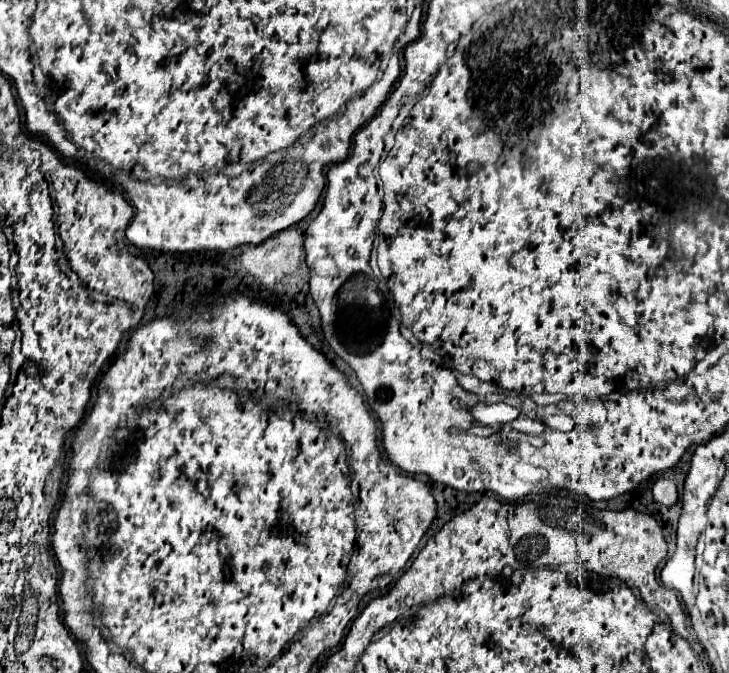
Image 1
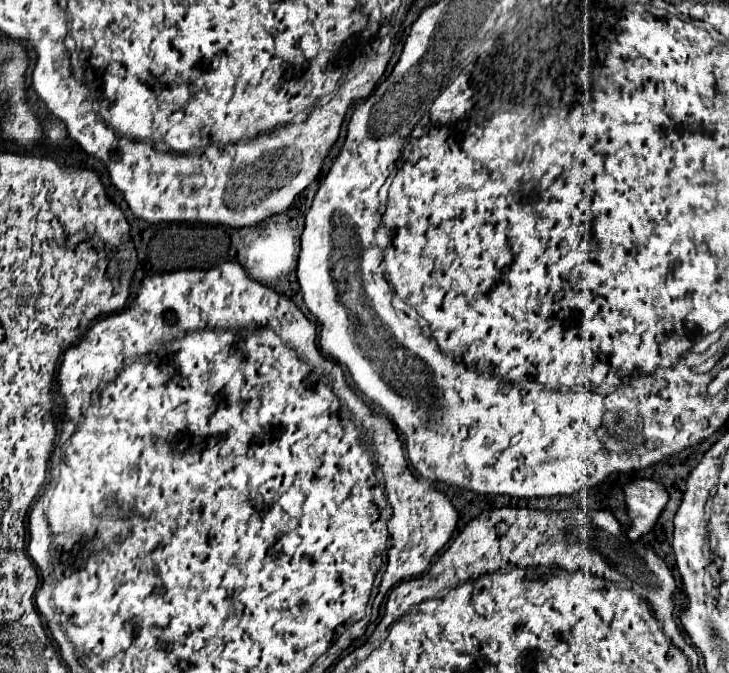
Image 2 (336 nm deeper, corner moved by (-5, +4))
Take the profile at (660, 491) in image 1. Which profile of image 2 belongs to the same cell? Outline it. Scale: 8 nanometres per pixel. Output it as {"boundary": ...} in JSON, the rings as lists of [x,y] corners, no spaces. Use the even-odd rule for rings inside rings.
{"boundary":[[[635,480],[625,486],[625,502],[629,508],[631,526],[627,528],[627,536],[637,540],[639,536],[647,534],[653,524],[657,522],[659,514],[663,512],[669,500],[667,490],[651,480]]]}

